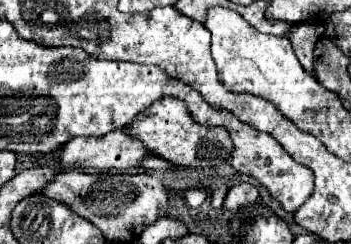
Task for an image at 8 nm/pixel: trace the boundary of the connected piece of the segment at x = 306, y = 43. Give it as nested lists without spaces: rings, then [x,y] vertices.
[[[304,22],[304,24],[296,24],[292,28],[292,32],[286,34],[292,42],[292,48],[302,64],[302,68],[308,74],[314,74],[314,66],[312,66],[312,54],[314,54],[314,46],[318,42],[318,32],[316,32],[316,24],[314,22]]]

